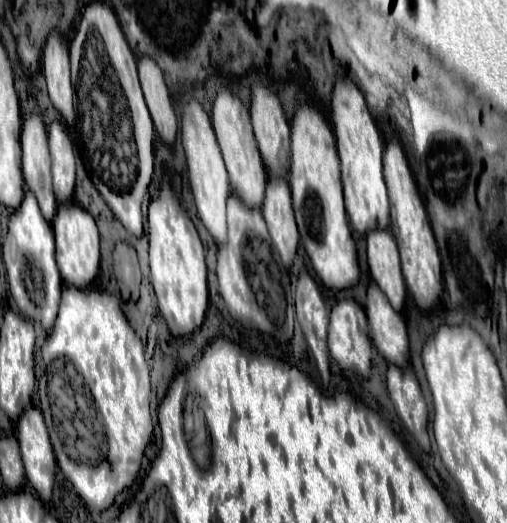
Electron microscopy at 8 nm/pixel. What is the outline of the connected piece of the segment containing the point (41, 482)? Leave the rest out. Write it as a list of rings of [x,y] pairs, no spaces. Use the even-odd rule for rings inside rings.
[[[27,407],[27,411],[19,417],[17,439],[29,483],[35,487],[35,491],[45,503],[51,501],[57,461],[45,419],[37,407]]]

